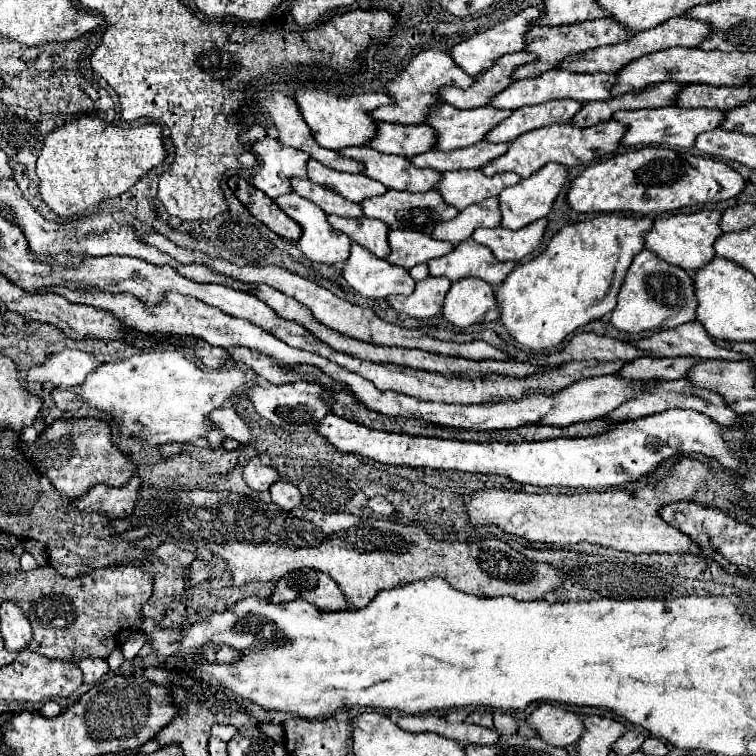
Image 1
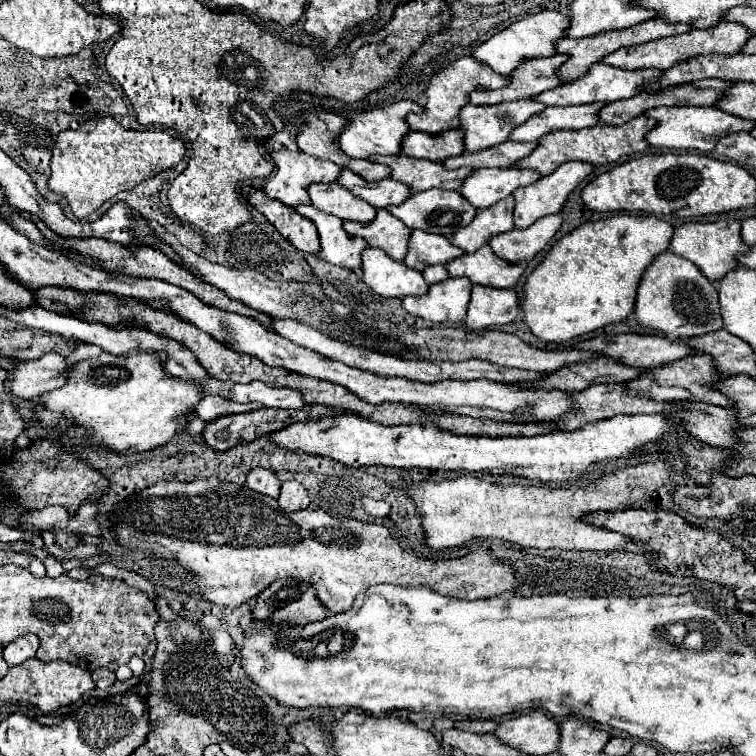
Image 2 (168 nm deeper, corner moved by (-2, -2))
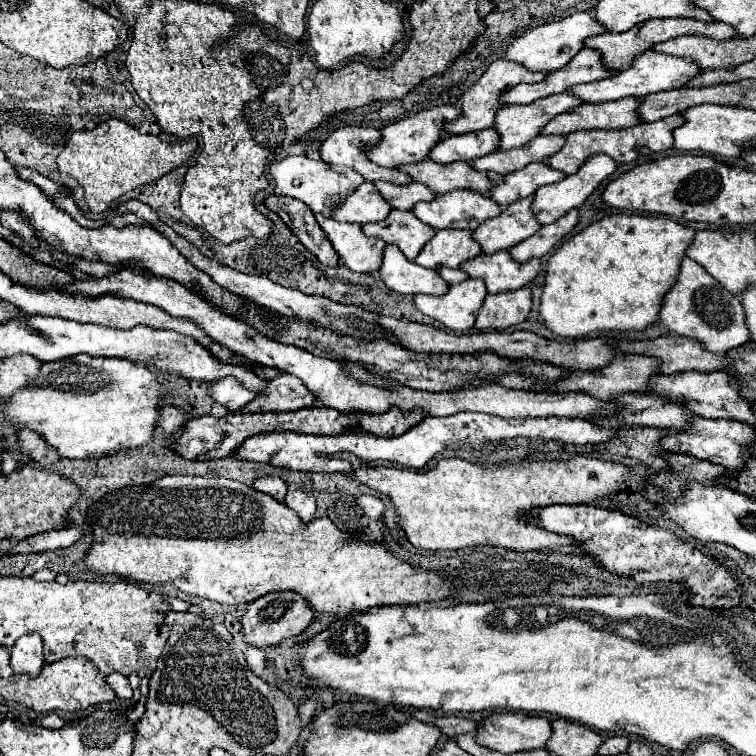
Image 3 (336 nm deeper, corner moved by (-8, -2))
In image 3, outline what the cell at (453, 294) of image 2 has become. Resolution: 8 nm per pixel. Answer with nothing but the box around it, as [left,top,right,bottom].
[414,278,486,332]

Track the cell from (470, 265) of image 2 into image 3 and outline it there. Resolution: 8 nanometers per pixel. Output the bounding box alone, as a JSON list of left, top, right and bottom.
[460,250,540,294]

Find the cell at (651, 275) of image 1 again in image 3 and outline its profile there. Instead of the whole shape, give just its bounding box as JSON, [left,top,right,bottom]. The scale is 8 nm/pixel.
[660,258,750,352]

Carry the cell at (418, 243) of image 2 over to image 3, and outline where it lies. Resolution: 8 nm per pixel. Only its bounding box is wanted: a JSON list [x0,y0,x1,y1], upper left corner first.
[416,230,482,268]

